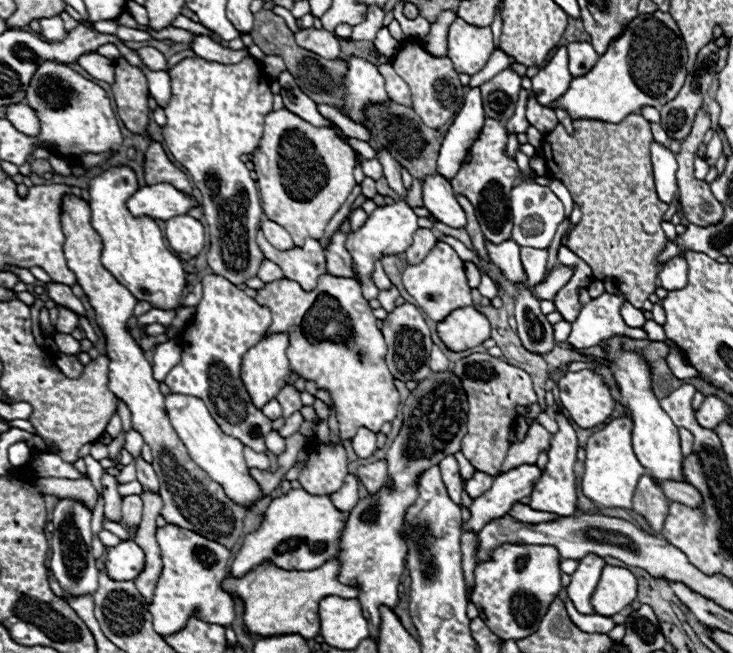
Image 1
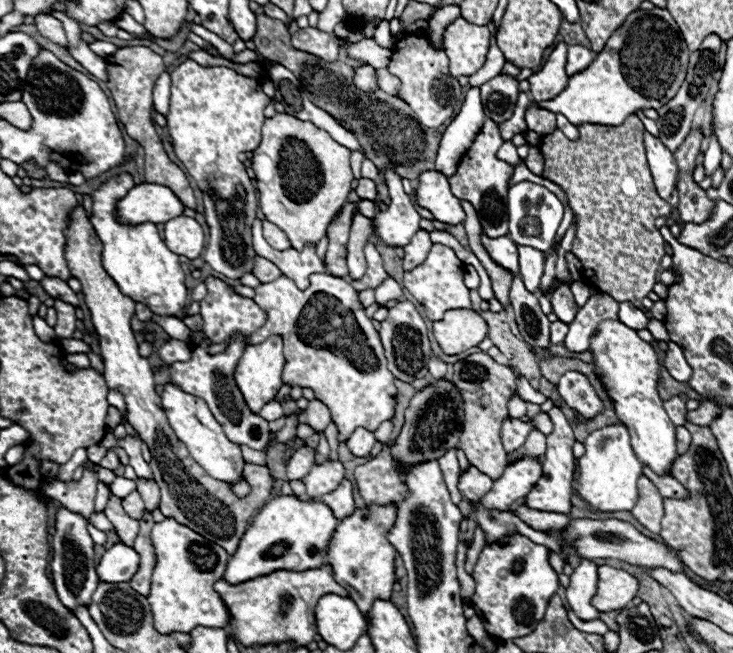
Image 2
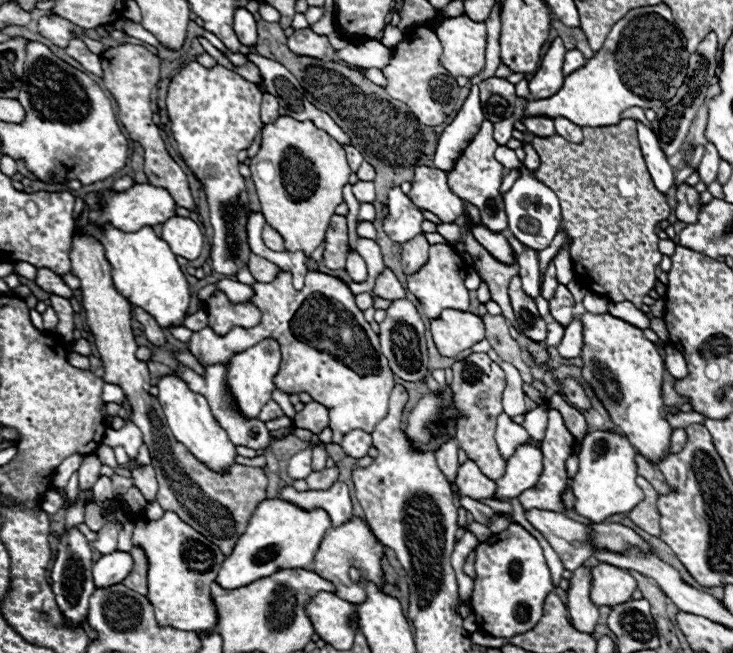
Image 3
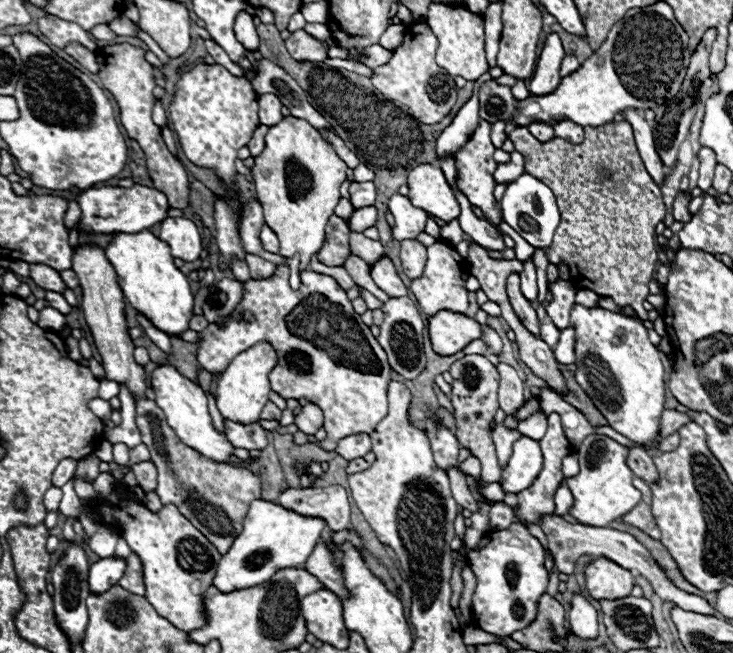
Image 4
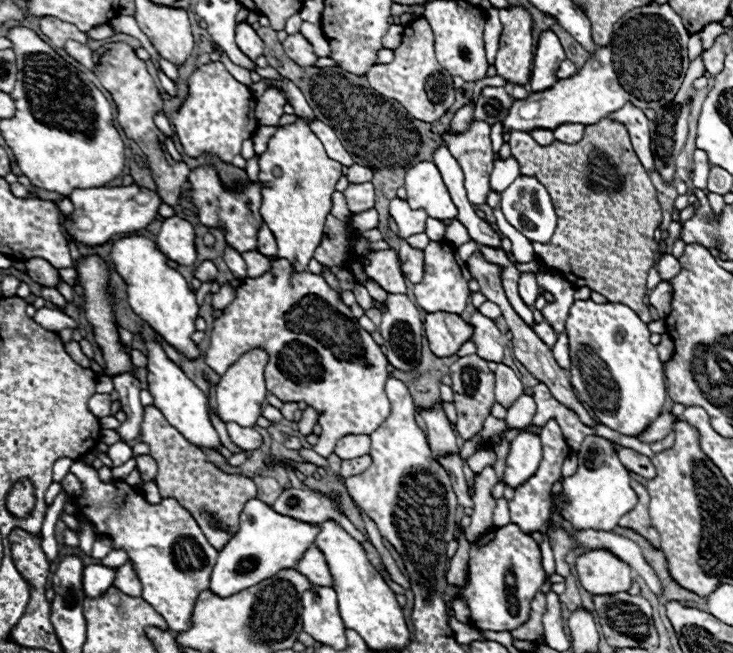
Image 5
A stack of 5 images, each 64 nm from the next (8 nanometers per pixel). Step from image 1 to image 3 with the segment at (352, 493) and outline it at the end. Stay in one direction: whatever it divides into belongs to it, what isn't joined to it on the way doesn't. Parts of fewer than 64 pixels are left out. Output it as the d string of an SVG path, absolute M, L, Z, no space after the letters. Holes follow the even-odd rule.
M338 482L330 490L320 490L320 492L312 492L312 490L296 492L292 486L284 486L280 498L288 502L296 502L296 506L304 506L304 508L322 506L324 510L328 510L328 516L332 518L332 526L340 526L352 518L350 488L344 482Z

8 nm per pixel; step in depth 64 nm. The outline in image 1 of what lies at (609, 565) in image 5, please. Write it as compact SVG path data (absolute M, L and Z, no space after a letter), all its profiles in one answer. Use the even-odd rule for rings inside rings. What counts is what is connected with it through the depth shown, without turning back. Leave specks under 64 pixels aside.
M604 566L602 578L590 598L594 612L600 616L614 616L636 600L638 584L630 570L618 566Z

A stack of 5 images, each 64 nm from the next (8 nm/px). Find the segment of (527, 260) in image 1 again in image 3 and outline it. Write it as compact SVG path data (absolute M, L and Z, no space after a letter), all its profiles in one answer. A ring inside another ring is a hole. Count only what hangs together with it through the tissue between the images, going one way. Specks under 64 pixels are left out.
M510 232L504 234L510 244L514 246L512 250L516 252L516 258L518 258L518 276L522 278L522 286L524 286L524 292L532 298L540 296L540 262L538 262L538 252L532 250L532 248L526 248L522 246L520 242L516 242L516 238L512 240L510 238Z

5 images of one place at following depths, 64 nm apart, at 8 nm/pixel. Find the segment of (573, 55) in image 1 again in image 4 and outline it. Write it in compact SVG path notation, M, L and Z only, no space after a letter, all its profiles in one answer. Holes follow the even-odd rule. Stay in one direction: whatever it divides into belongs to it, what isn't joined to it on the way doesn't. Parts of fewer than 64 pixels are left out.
M564 56L564 60L562 60L562 66L560 66L560 76L564 78L564 76L568 76L568 74L572 74L572 70L578 70L580 68L580 62L576 60L576 56Z

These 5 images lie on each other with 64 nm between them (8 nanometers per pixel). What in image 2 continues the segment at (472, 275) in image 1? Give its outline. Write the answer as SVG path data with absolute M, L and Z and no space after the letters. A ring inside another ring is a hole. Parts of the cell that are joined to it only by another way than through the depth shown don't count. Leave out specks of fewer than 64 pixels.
M467 265L465 268L464 283L470 290L475 290L478 289L479 287L480 284L479 275L475 268L471 265Z

